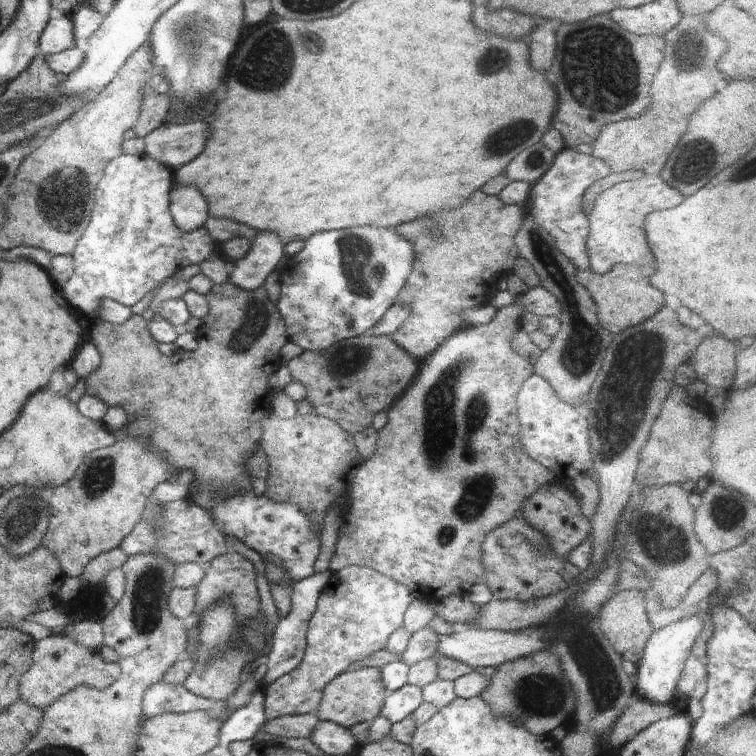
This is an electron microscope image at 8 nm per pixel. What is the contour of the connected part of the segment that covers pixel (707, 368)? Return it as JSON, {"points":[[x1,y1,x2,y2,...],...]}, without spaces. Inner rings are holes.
{"points":[[708,336,696,350,692,366,706,384,714,388,730,388,736,372,734,344,722,336]]}

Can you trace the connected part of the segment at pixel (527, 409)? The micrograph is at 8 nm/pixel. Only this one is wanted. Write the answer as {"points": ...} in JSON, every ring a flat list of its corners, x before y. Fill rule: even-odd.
{"points":[[536,374,530,376,518,394,518,420,520,420,520,442,524,452,546,468,578,462,580,470,592,468,592,454,588,444,588,424,570,404,562,402,552,386]]}

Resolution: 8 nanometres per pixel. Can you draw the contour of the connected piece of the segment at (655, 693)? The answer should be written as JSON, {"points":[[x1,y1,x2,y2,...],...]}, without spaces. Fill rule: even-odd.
{"points":[[680,620,680,622,674,622,674,624,651,632,645,644,643,657,637,665,637,673,634,675,636,679,634,694,646,698,650,702,674,704,672,698,674,698,674,690,677,690,676,684,682,674,684,662,690,658,690,650,696,640,696,634,700,632,694,624,700,624,700,620,696,620,696,622]]}

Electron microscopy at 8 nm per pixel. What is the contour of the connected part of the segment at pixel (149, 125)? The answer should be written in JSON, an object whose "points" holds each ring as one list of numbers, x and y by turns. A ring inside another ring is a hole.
{"points":[[148,82,142,87,142,92,139,117,132,127,135,136,138,138,144,138,155,128,169,120,168,95,158,94]]}

